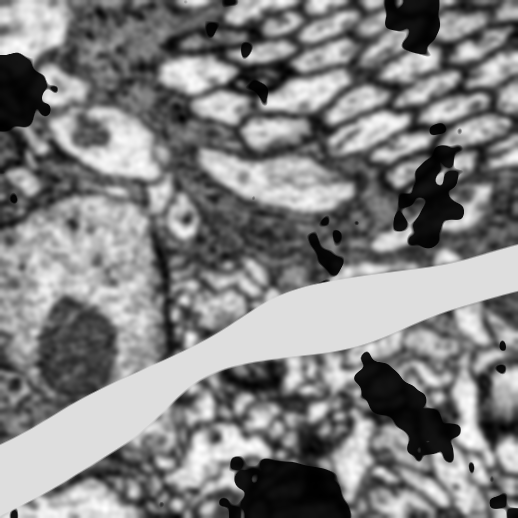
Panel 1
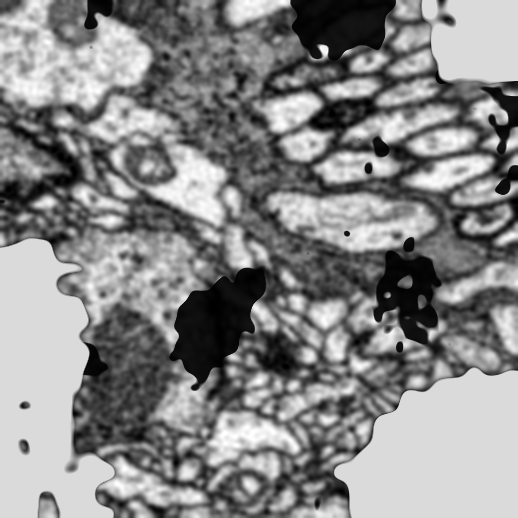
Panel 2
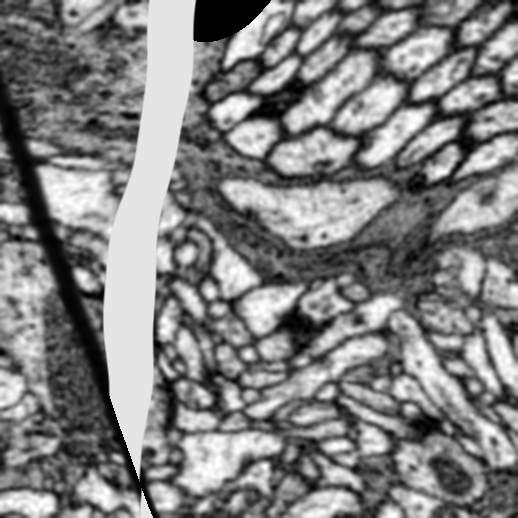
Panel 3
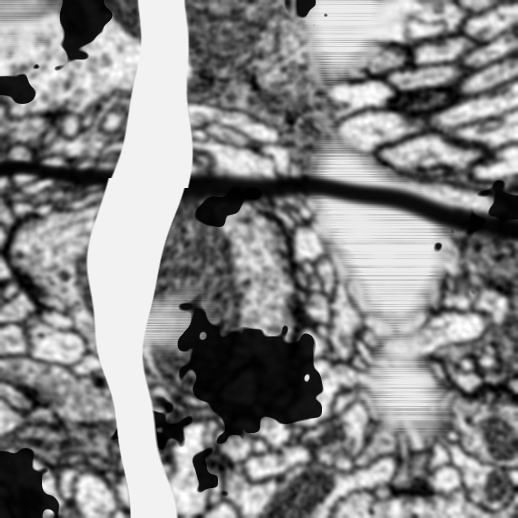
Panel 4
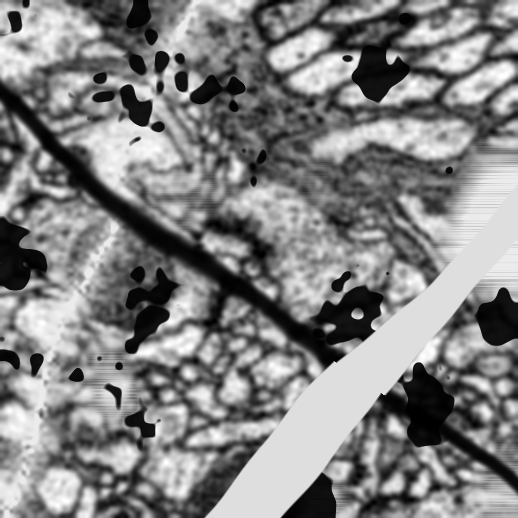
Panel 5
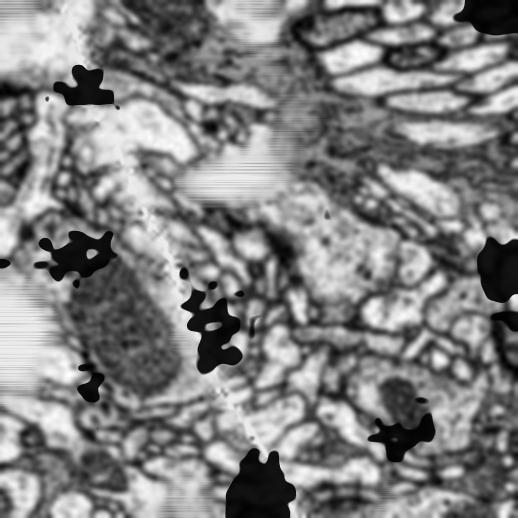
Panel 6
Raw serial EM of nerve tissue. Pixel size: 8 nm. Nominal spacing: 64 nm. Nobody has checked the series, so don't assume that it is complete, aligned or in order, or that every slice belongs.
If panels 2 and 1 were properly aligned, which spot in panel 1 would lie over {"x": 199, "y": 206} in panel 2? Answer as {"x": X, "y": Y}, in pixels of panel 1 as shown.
{"x": 139, "y": 167}

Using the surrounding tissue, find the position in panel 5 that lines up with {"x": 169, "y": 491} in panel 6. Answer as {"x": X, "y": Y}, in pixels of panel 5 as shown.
{"x": 156, "y": 449}

